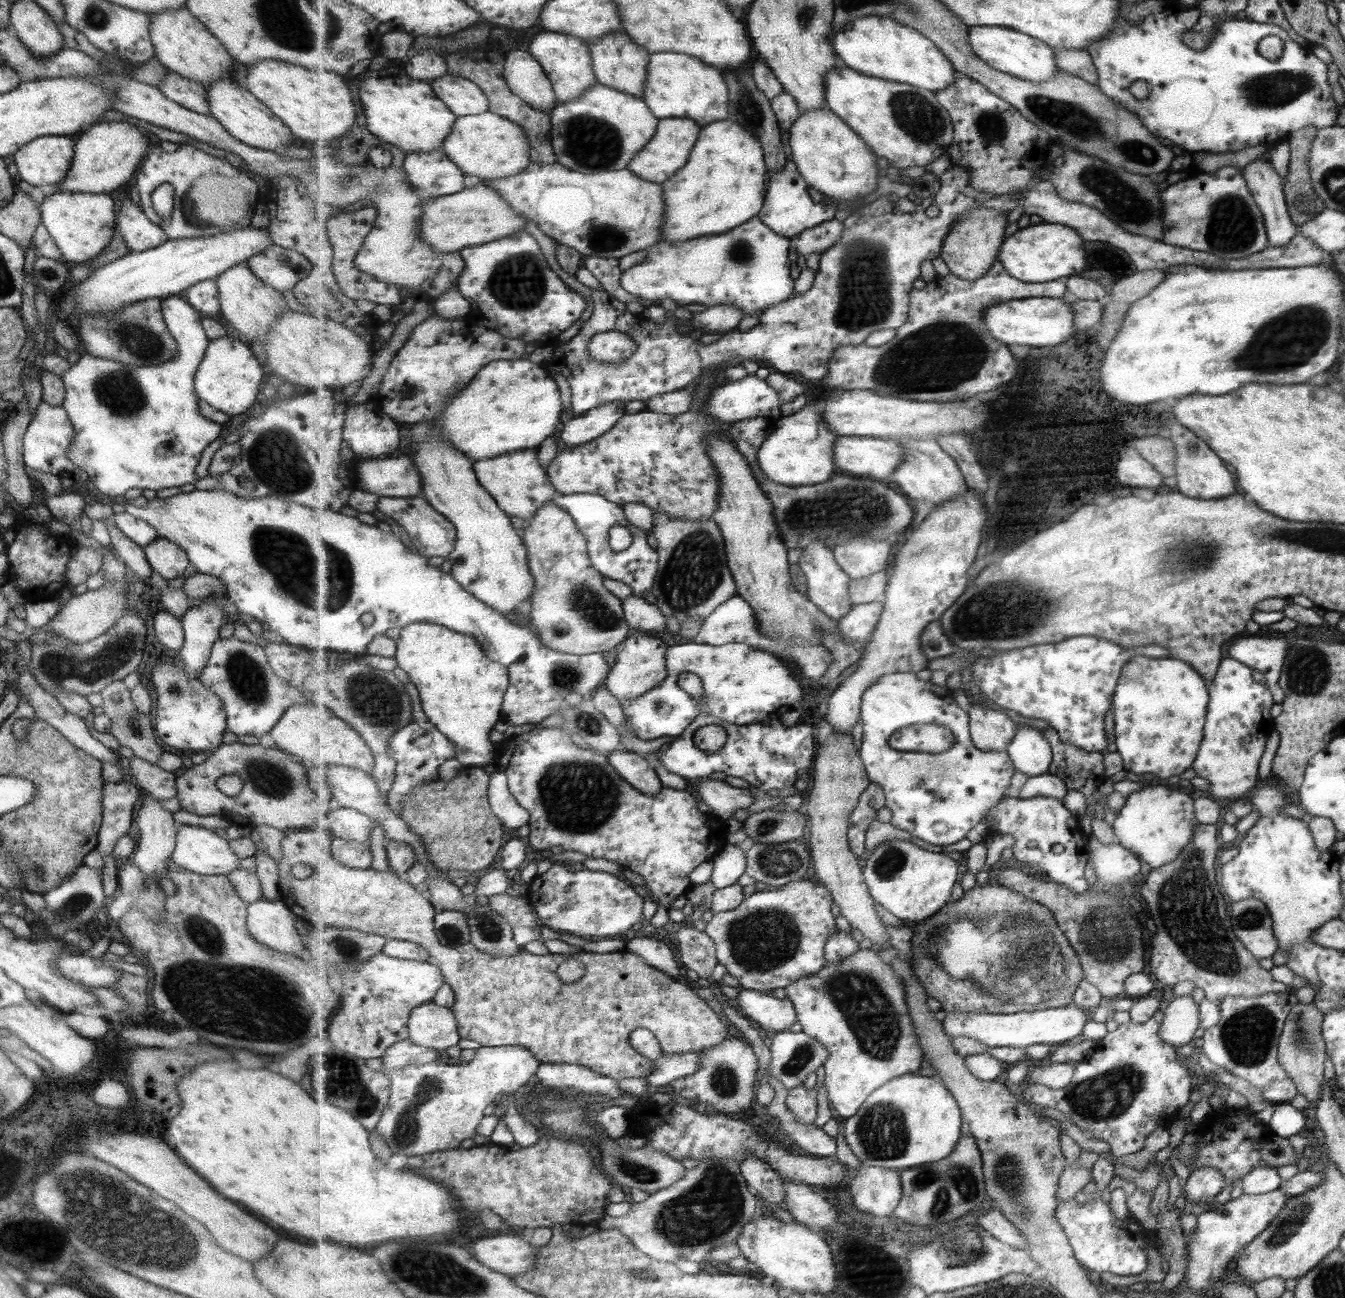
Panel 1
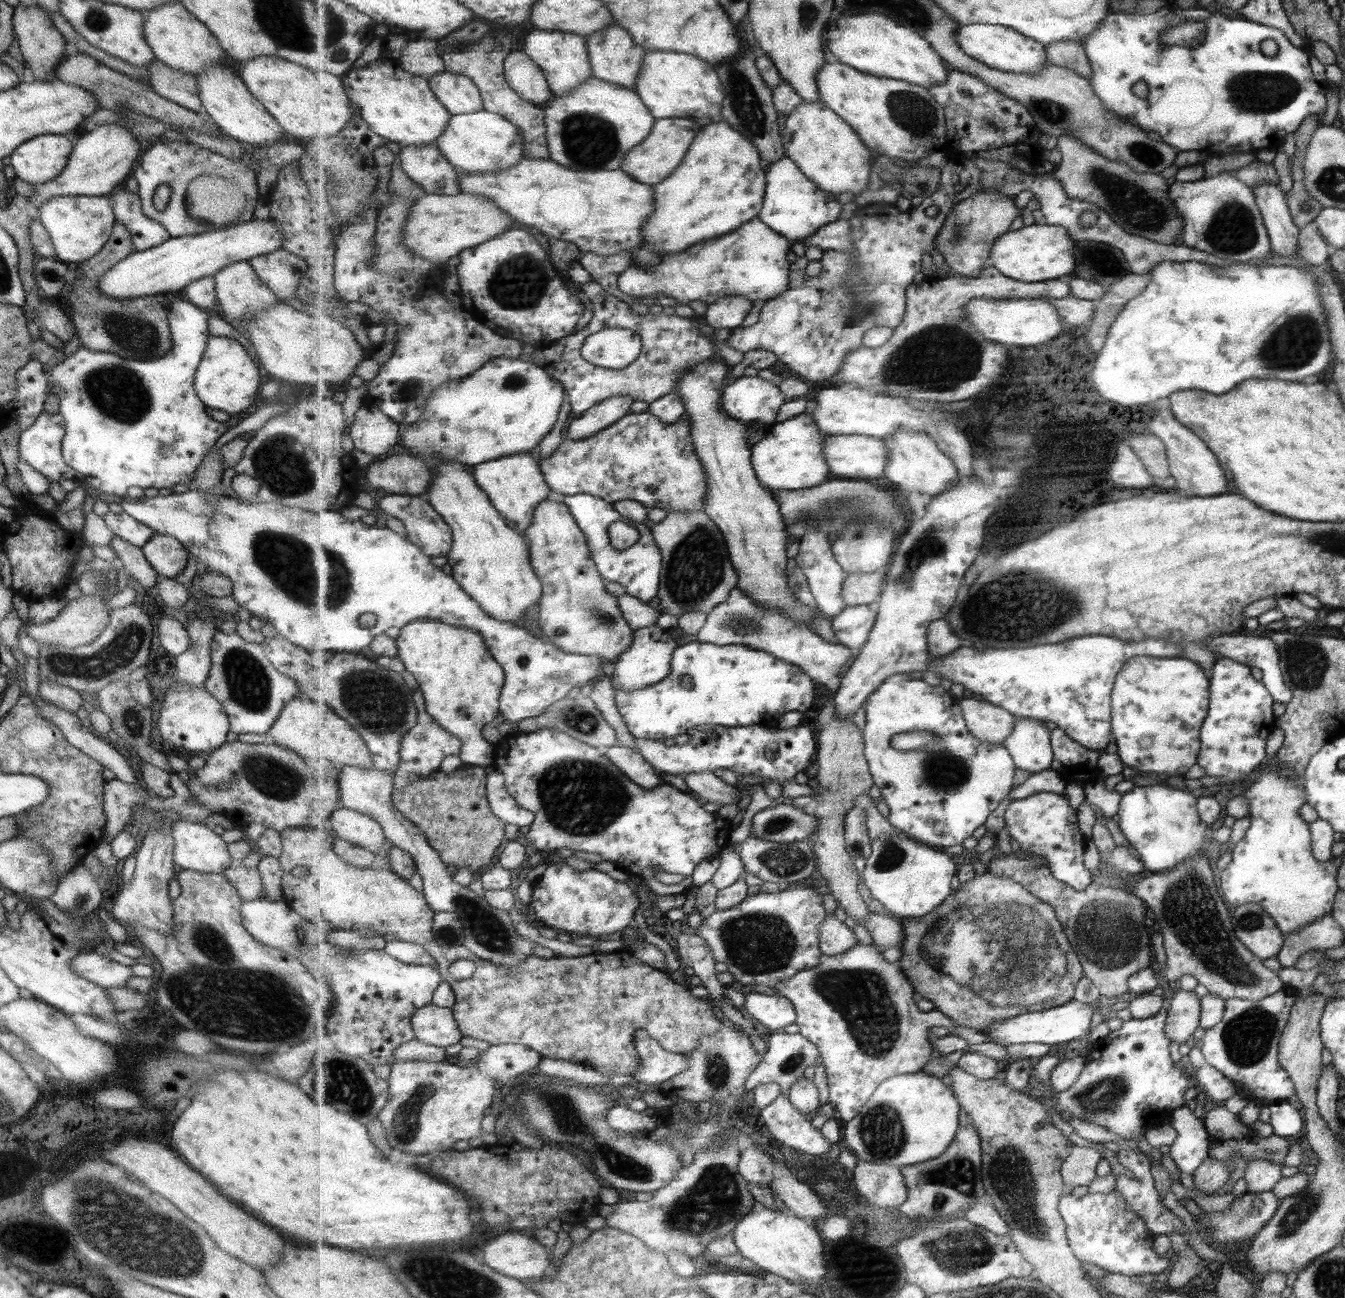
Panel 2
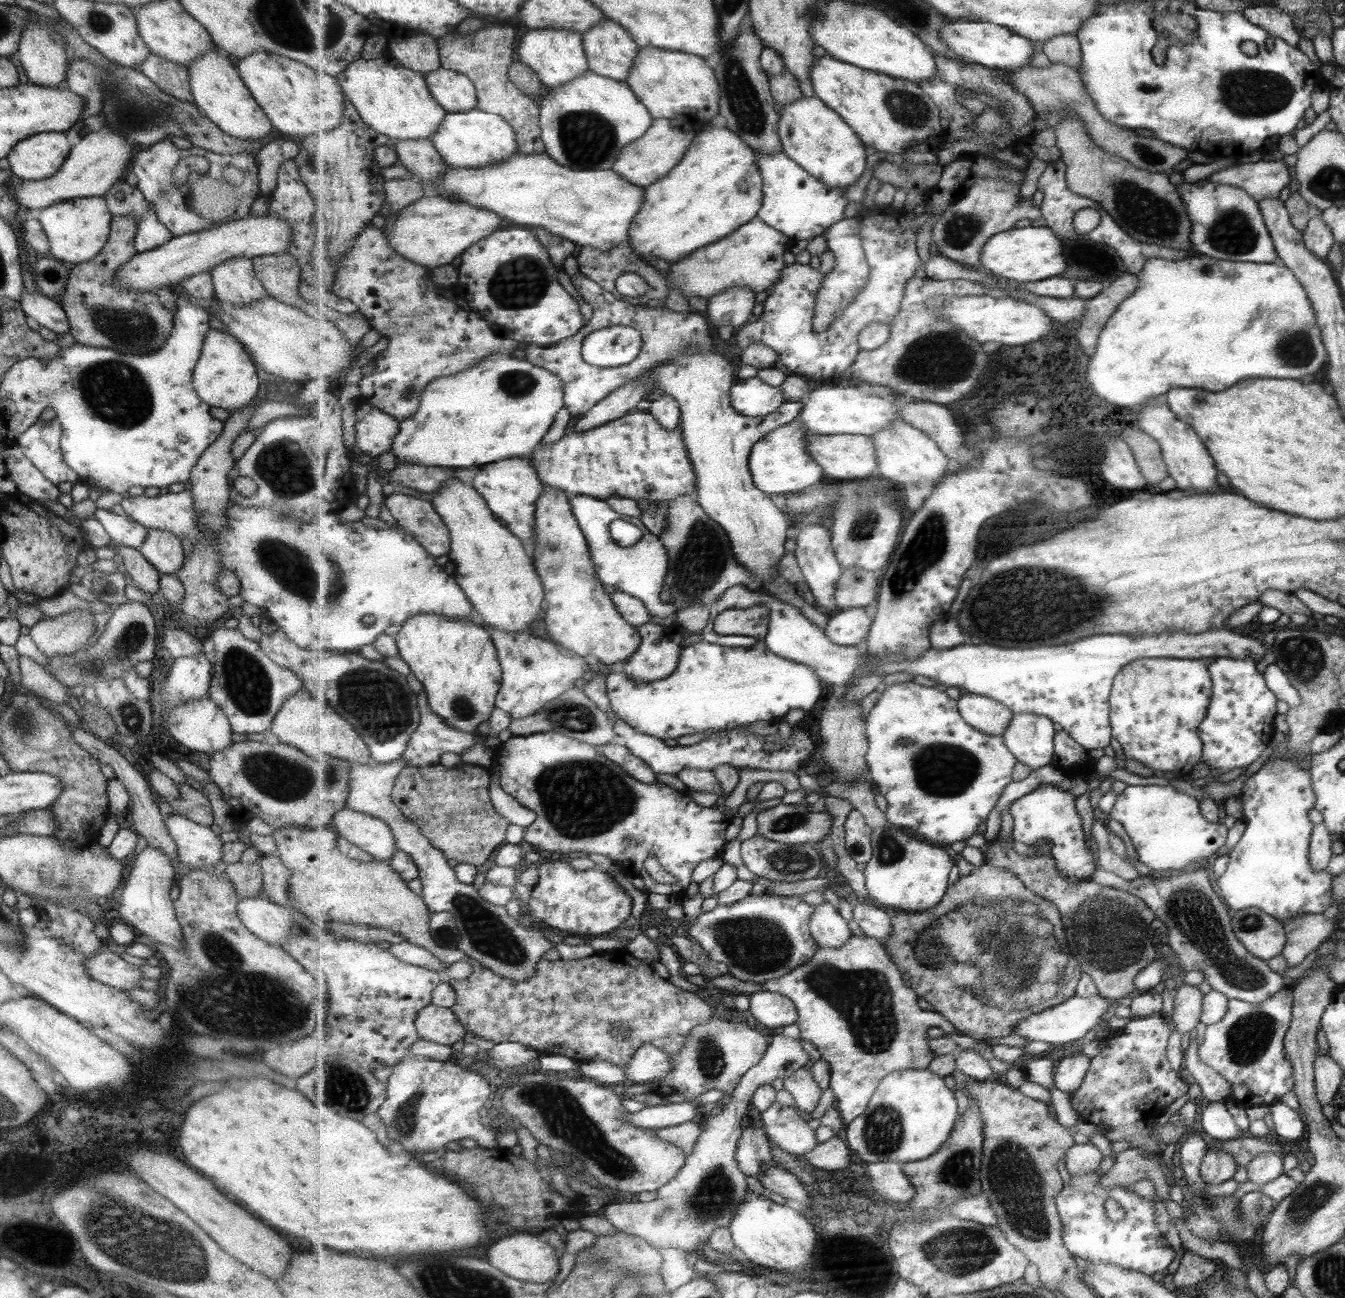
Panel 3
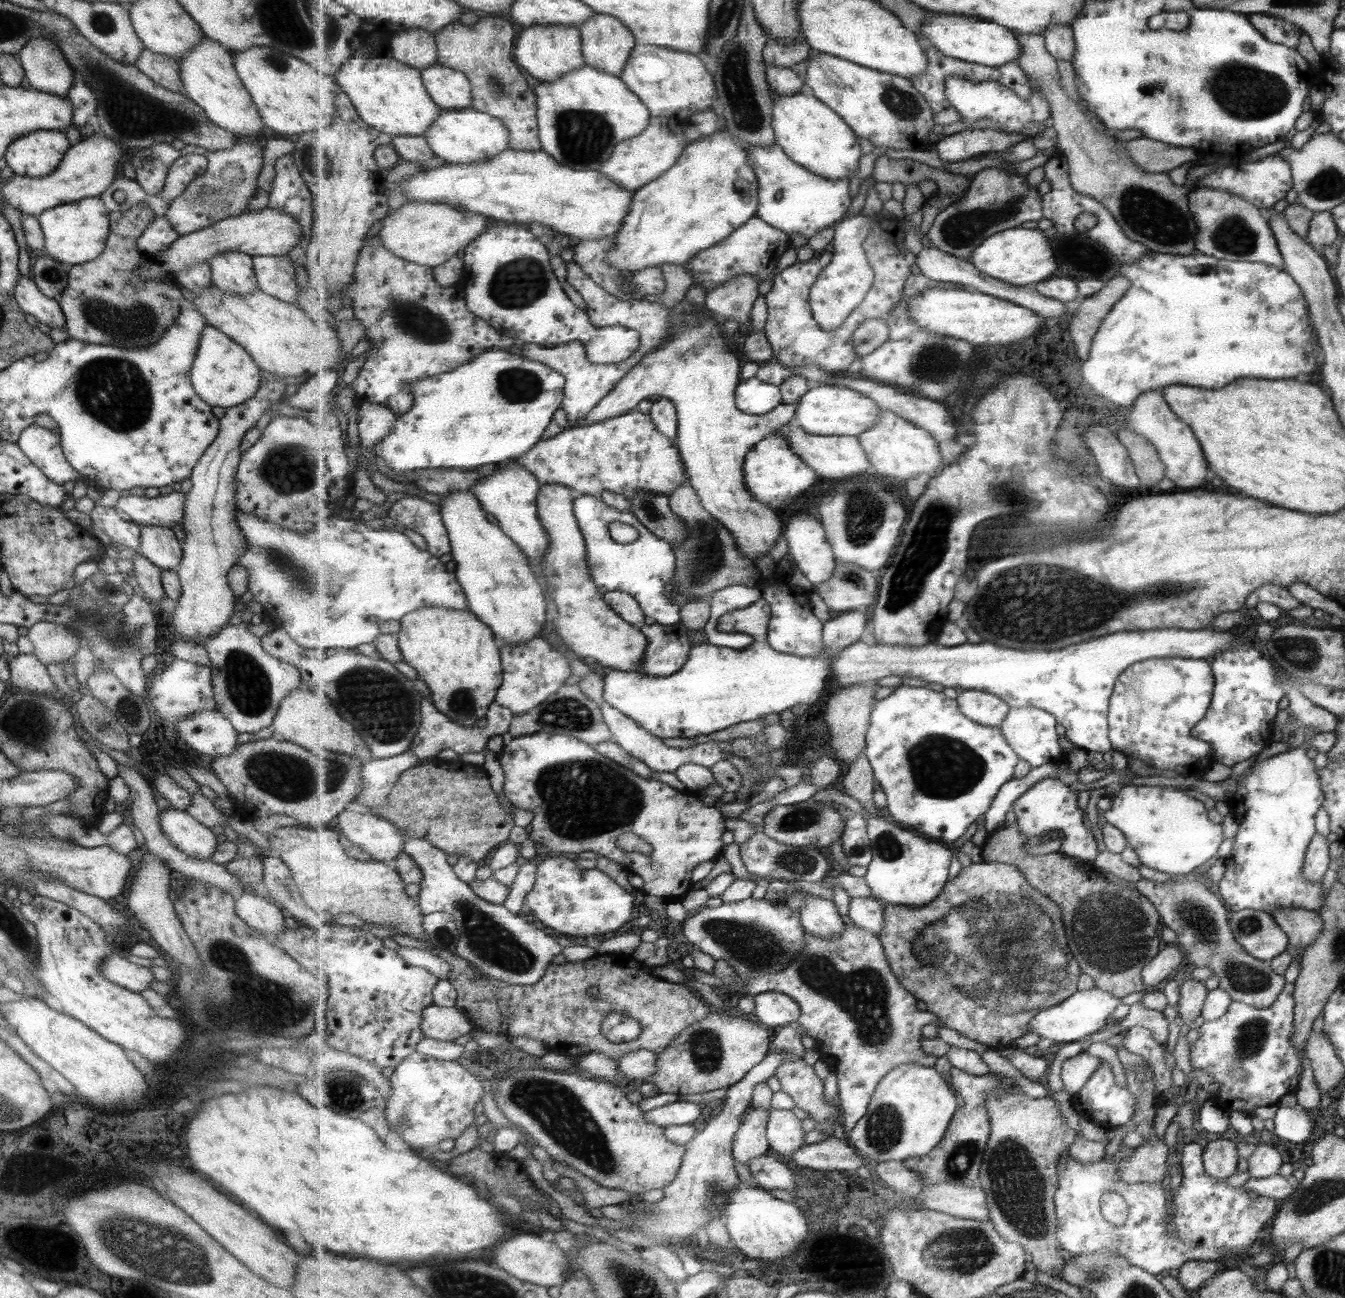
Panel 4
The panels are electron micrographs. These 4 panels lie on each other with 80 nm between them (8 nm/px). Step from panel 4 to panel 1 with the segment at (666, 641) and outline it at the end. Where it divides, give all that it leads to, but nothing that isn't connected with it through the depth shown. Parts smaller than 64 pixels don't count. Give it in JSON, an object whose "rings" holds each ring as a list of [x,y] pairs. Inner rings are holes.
{"rings":[[[646,630],[636,631],[619,648],[616,663],[612,666],[606,680],[610,693],[619,701],[643,696],[643,694],[647,694],[650,690],[663,684],[667,678],[667,660],[665,660],[667,644],[664,644],[663,640],[651,636],[651,633]]]}

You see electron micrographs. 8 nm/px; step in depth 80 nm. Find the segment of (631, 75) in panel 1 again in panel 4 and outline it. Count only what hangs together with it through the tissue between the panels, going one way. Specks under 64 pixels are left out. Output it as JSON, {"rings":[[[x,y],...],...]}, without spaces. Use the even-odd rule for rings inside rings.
{"rings":[[[596,12],[580,30],[586,65],[621,77],[637,45],[629,28],[615,16]]]}

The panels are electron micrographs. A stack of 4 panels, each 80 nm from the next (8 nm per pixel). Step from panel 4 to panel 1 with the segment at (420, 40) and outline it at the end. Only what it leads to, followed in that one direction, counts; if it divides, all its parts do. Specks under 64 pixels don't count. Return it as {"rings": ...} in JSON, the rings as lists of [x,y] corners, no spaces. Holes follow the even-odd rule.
{"rings":[[[431,48],[411,57],[404,64],[404,70],[411,78],[430,83],[449,73],[446,57],[439,55],[438,49]]]}

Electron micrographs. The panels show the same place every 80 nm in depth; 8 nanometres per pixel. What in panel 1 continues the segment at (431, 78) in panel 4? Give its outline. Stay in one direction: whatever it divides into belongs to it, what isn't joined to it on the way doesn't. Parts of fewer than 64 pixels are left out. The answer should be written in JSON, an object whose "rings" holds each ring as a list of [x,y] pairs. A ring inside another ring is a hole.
{"rings":[[[451,75],[431,82],[434,91],[458,116],[471,116],[490,111],[490,100],[478,83],[467,77]]]}

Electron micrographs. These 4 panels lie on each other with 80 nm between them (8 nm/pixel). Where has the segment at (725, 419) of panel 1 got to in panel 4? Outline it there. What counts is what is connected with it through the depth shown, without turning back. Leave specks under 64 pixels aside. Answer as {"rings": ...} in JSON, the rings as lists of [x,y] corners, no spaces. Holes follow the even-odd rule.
{"rings":[[[758,376],[742,380],[736,390],[736,403],[739,410],[747,414],[766,415],[783,403],[782,390]]]}

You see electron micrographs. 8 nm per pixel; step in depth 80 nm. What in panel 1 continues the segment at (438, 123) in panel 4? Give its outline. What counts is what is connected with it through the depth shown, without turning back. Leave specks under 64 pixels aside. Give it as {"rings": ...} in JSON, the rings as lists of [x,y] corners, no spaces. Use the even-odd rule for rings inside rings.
{"rings":[[[494,112],[458,117],[442,148],[471,180],[495,180],[521,174],[531,166],[532,142],[526,130]]]}

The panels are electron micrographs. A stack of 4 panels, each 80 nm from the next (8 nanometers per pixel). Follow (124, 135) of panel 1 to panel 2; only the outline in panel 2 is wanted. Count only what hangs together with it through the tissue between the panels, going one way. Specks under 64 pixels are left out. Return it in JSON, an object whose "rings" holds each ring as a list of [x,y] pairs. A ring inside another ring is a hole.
{"rings":[[[101,124],[77,139],[72,147],[63,170],[57,178],[35,184],[35,194],[41,203],[54,196],[109,196],[118,186],[122,186],[131,175],[133,165],[141,154],[139,139],[119,124]]]}

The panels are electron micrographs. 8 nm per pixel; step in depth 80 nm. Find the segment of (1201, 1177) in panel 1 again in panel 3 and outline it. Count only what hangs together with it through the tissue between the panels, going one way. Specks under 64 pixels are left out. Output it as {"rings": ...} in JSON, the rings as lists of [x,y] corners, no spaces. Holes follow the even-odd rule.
{"rings":[[[1207,1149],[1203,1155],[1199,1173],[1203,1183],[1207,1185],[1221,1185],[1229,1180],[1235,1172],[1235,1163],[1226,1150]]]}

